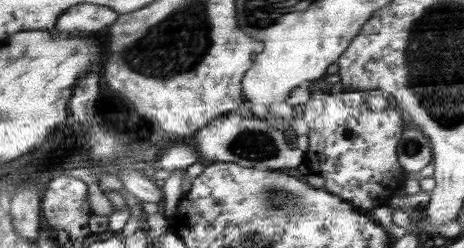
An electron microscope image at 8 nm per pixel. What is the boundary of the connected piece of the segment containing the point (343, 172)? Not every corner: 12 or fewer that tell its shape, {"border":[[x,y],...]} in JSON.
{"border":[[370,91],[301,107],[306,166],[361,211],[404,189],[402,118]]}

